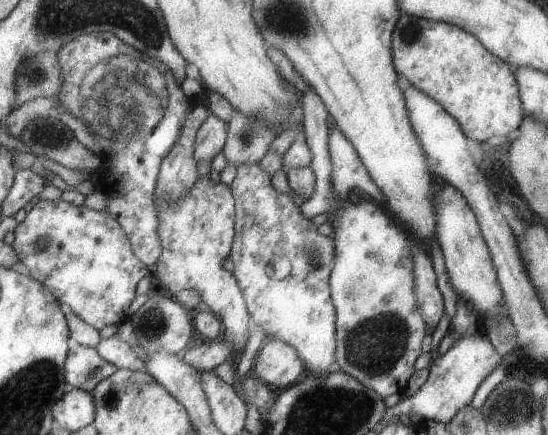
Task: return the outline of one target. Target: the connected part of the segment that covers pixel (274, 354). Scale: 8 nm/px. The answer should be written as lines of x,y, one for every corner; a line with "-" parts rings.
277,338
264,341
255,358
257,379
275,393
297,383
307,371
298,351

